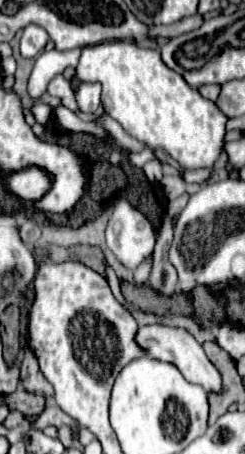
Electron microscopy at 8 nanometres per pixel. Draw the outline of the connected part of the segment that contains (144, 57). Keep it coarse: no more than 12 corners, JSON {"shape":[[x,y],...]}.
{"shape":[[85,47],[103,109],[183,169],[211,169],[227,117],[159,51]]}

